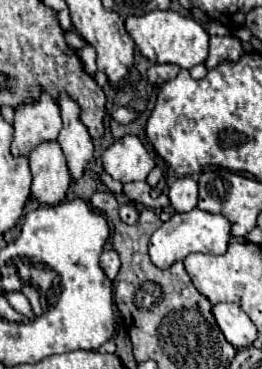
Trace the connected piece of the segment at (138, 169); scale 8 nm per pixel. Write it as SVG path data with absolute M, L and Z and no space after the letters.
M125 135L123 139L109 145L103 151L101 161L105 173L109 173L115 181L121 183L145 181L149 171L155 167L153 157L135 135Z

